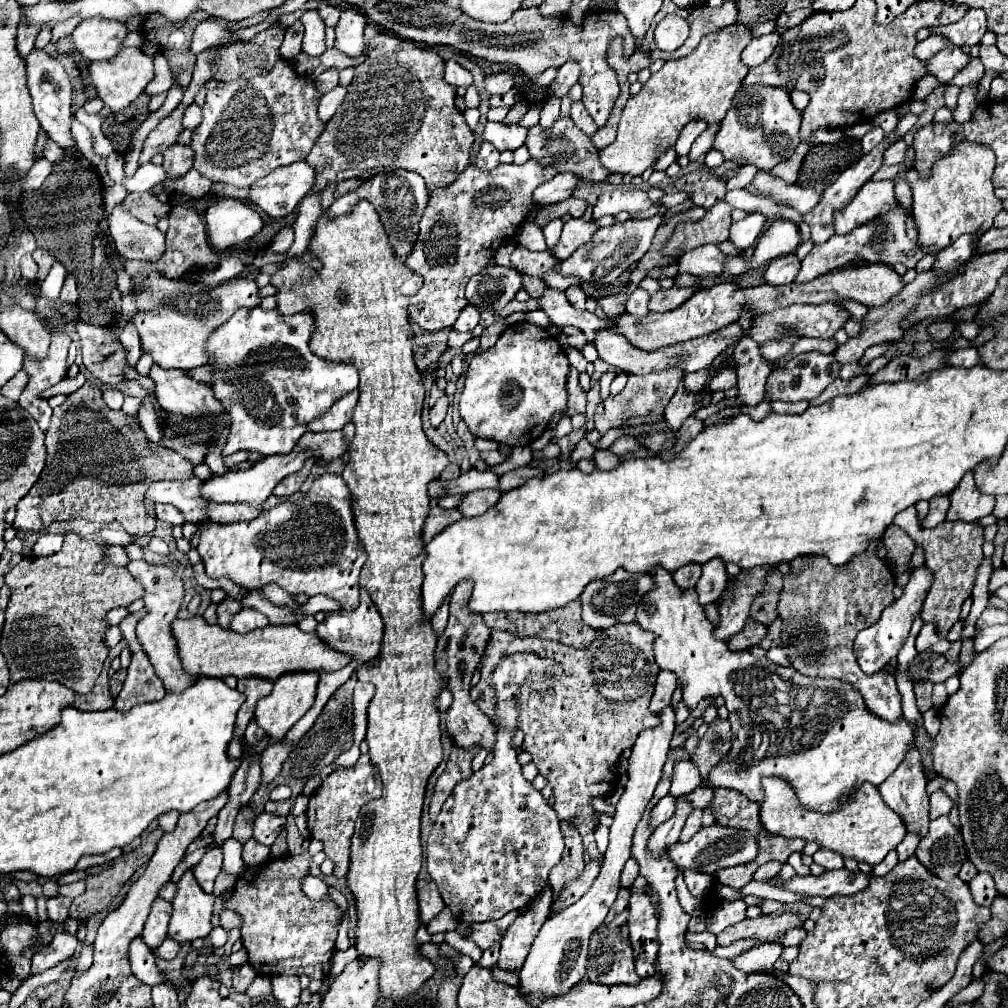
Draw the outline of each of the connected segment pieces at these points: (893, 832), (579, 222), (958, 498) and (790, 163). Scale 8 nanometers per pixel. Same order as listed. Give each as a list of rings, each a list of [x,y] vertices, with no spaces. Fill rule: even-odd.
[[[764,778],[762,786],[764,803],[762,803],[762,811],[760,811],[760,821],[766,831],[784,835],[784,837],[802,837],[806,841],[818,841],[822,845],[822,849],[836,851],[842,857],[854,857],[858,861],[878,865],[892,849],[896,849],[896,845],[904,839],[904,833],[908,833],[902,817],[896,815],[892,809],[888,809],[888,805],[884,805],[884,799],[880,797],[880,791],[868,783],[860,785],[860,789],[856,793],[852,793],[852,801],[848,801],[848,805],[840,805],[840,809],[836,809],[832,813],[816,813],[812,809],[800,809],[800,801],[796,801],[796,793],[792,786],[782,778]]]
[[[590,217],[588,221],[584,221],[584,219],[570,219],[568,223],[564,223],[560,243],[556,245],[556,249],[552,249],[552,253],[554,253],[560,261],[564,261],[564,259],[568,259],[580,245],[586,245],[596,231],[598,231],[598,225],[596,225],[596,221],[594,221],[592,217]]]
[[[966,473],[950,495],[946,521],[978,521],[992,513],[994,497],[982,495],[974,485],[974,473]]]
[[[802,143],[802,145],[798,145],[798,149],[796,149],[796,153],[788,159],[788,161],[782,161],[780,165],[776,165],[770,173],[772,173],[772,177],[780,177],[782,181],[788,181],[788,183],[796,183],[796,179],[798,179],[798,171],[800,171],[800,165],[802,165],[802,161],[804,161],[804,157],[808,155],[808,149],[810,149],[810,145],[806,145],[806,143]]]

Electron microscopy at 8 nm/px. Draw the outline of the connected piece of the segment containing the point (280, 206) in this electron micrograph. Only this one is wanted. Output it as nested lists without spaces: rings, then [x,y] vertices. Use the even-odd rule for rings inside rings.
[[[306,161],[274,169],[250,187],[250,201],[270,217],[290,215],[314,183],[314,167]]]

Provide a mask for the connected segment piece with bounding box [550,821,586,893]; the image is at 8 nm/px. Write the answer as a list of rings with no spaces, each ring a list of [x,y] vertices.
[[[560,821],[560,829],[564,835],[564,841],[566,841],[566,849],[564,849],[560,863],[554,865],[550,871],[550,881],[556,883],[556,893],[560,893],[568,881],[576,879],[586,865],[580,833],[574,829],[574,825],[570,821]]]

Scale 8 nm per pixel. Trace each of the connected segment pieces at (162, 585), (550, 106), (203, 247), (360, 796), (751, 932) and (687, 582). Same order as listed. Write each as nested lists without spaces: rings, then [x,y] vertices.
[[[130,561],[128,563],[128,571],[132,573],[132,577],[136,581],[140,581],[146,589],[144,595],[144,603],[148,609],[148,615],[142,617],[138,621],[136,633],[138,633],[138,641],[144,649],[144,653],[150,657],[156,675],[162,679],[164,687],[168,693],[182,693],[188,685],[196,683],[198,677],[188,677],[188,673],[182,671],[180,665],[180,657],[176,657],[176,639],[172,637],[172,621],[178,615],[178,609],[182,605],[182,597],[184,597],[184,583],[182,579],[174,573],[174,569],[170,567],[162,567],[162,565],[152,565],[148,561]]]
[[[550,97],[545,102],[540,114],[539,124],[541,127],[548,129],[559,118],[561,101],[559,98]]]
[[[174,205],[170,211],[170,229],[166,233],[166,253],[160,261],[156,263],[144,263],[138,260],[126,260],[125,270],[130,277],[142,275],[148,277],[150,273],[160,273],[162,277],[168,279],[182,279],[186,273],[190,273],[192,269],[206,269],[208,265],[218,265],[218,255],[208,247],[208,237],[206,237],[206,227],[200,219],[200,215],[196,213],[196,209],[186,207],[186,205]]]
[[[362,755],[356,765],[340,767],[334,773],[330,773],[310,797],[310,805],[306,811],[308,829],[314,839],[324,843],[324,853],[328,855],[330,861],[334,861],[334,877],[338,879],[346,877],[350,863],[350,839],[354,833],[358,811],[366,801],[376,799],[380,791],[382,791],[382,781],[378,777],[376,767],[370,763],[368,755]]]
[[[776,913],[776,915],[762,915],[758,919],[744,919],[732,927],[726,927],[718,933],[718,945],[726,947],[738,939],[776,939],[784,935],[792,927],[800,927],[802,919],[794,913]]]
[[[690,563],[690,565],[684,565],[684,567],[676,569],[676,571],[672,573],[672,577],[674,577],[674,581],[676,581],[676,585],[678,585],[680,589],[690,589],[690,587],[694,587],[696,581],[700,579],[700,573],[702,573],[702,567],[696,565],[696,563]]]

